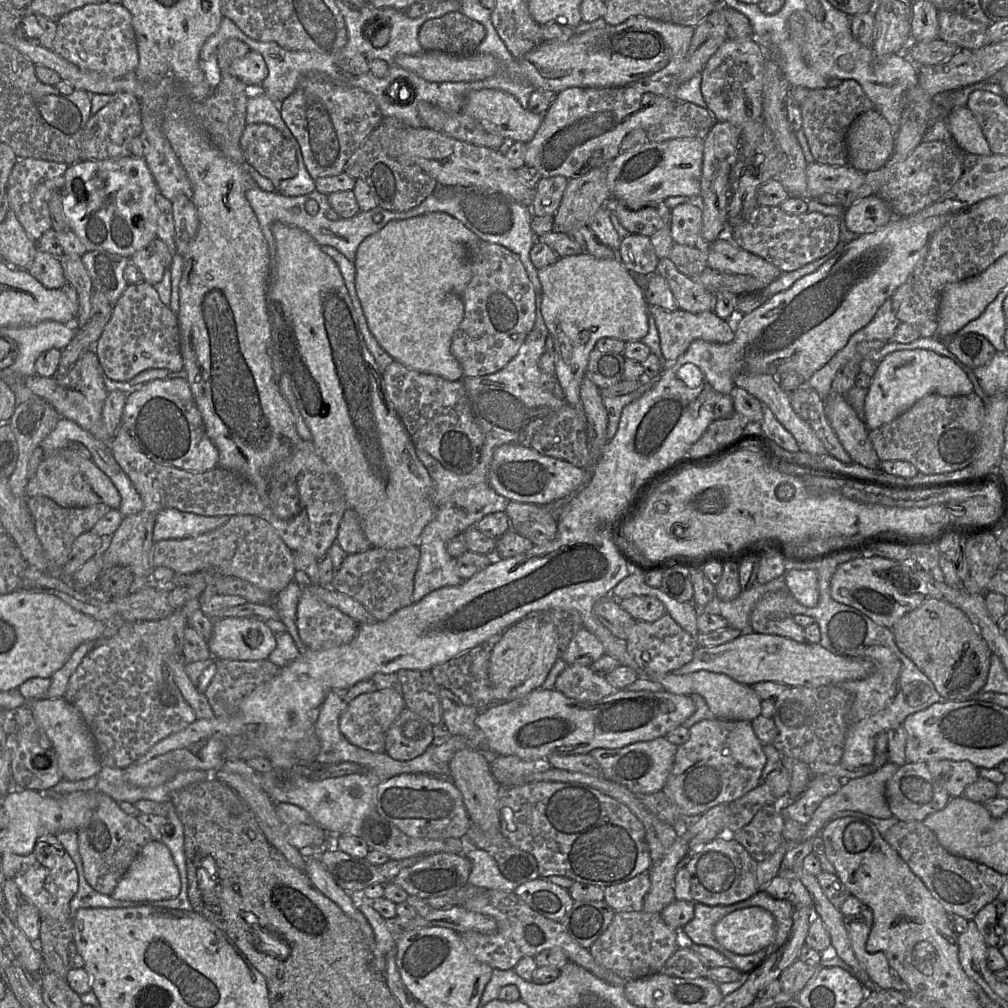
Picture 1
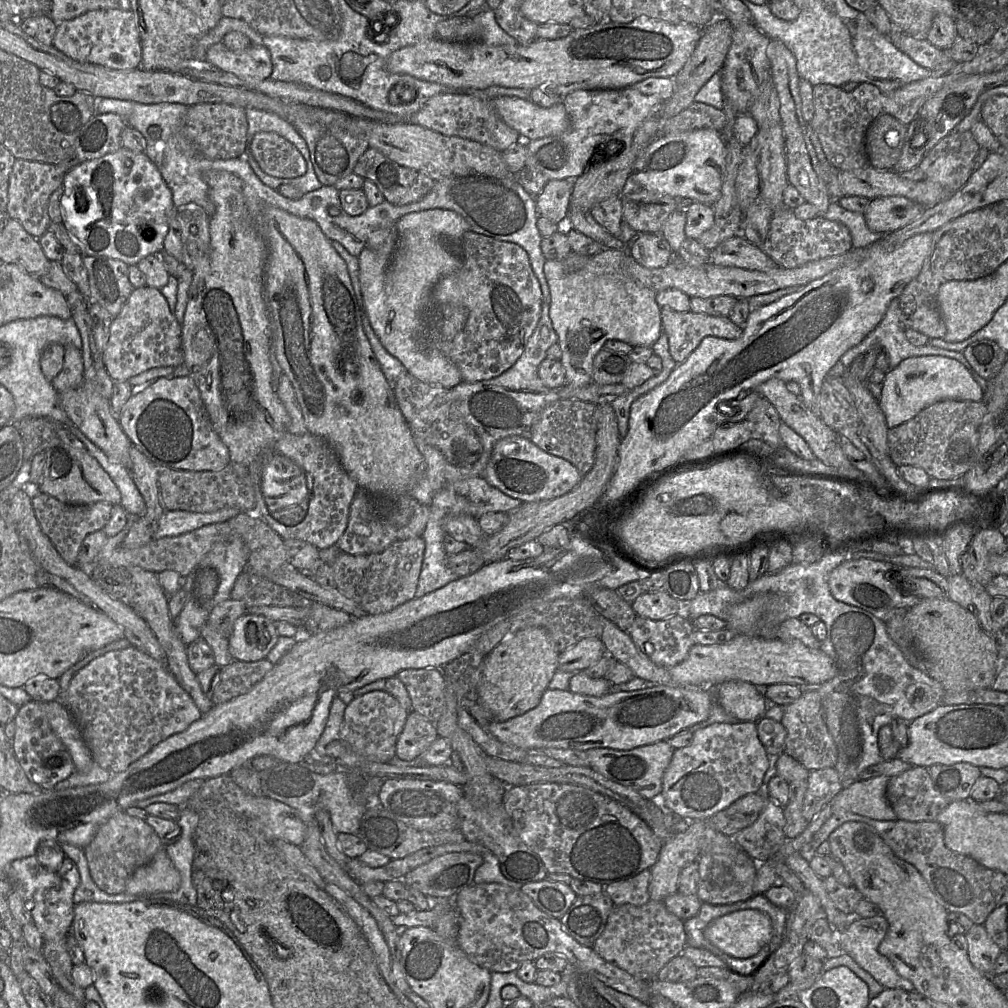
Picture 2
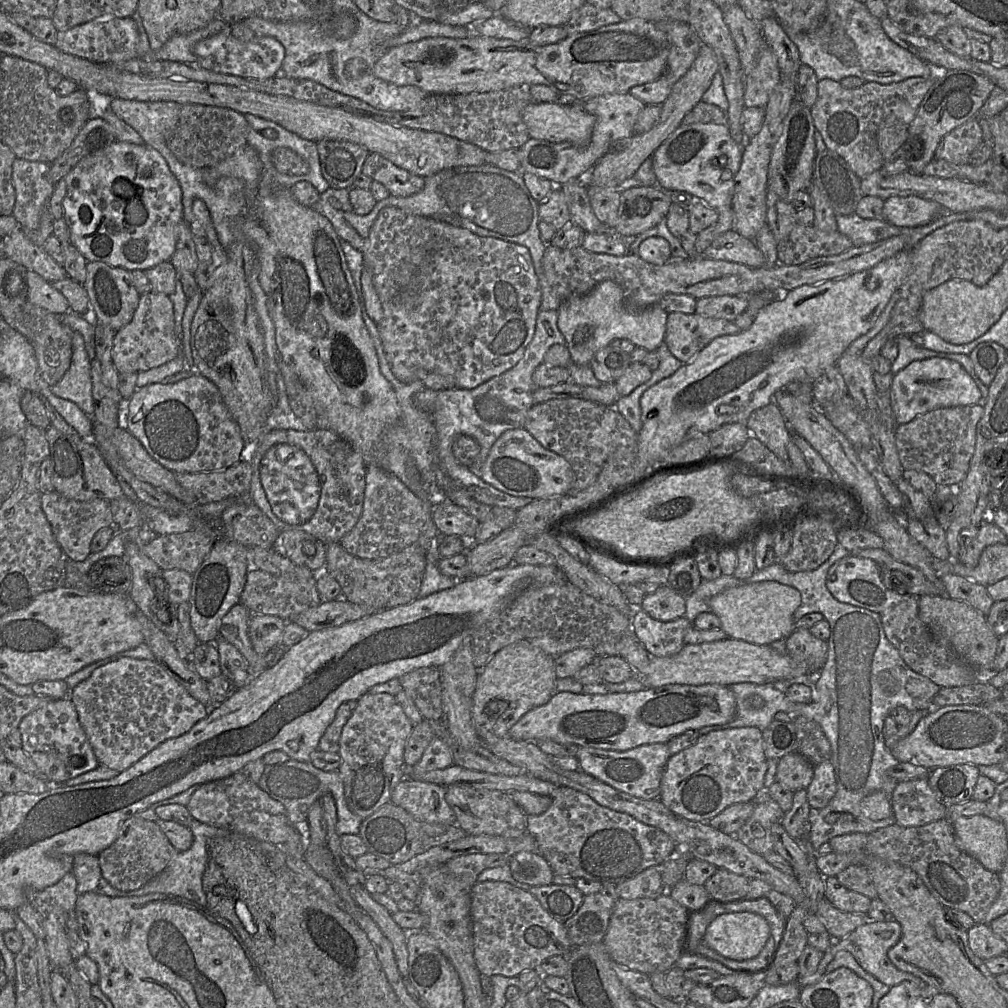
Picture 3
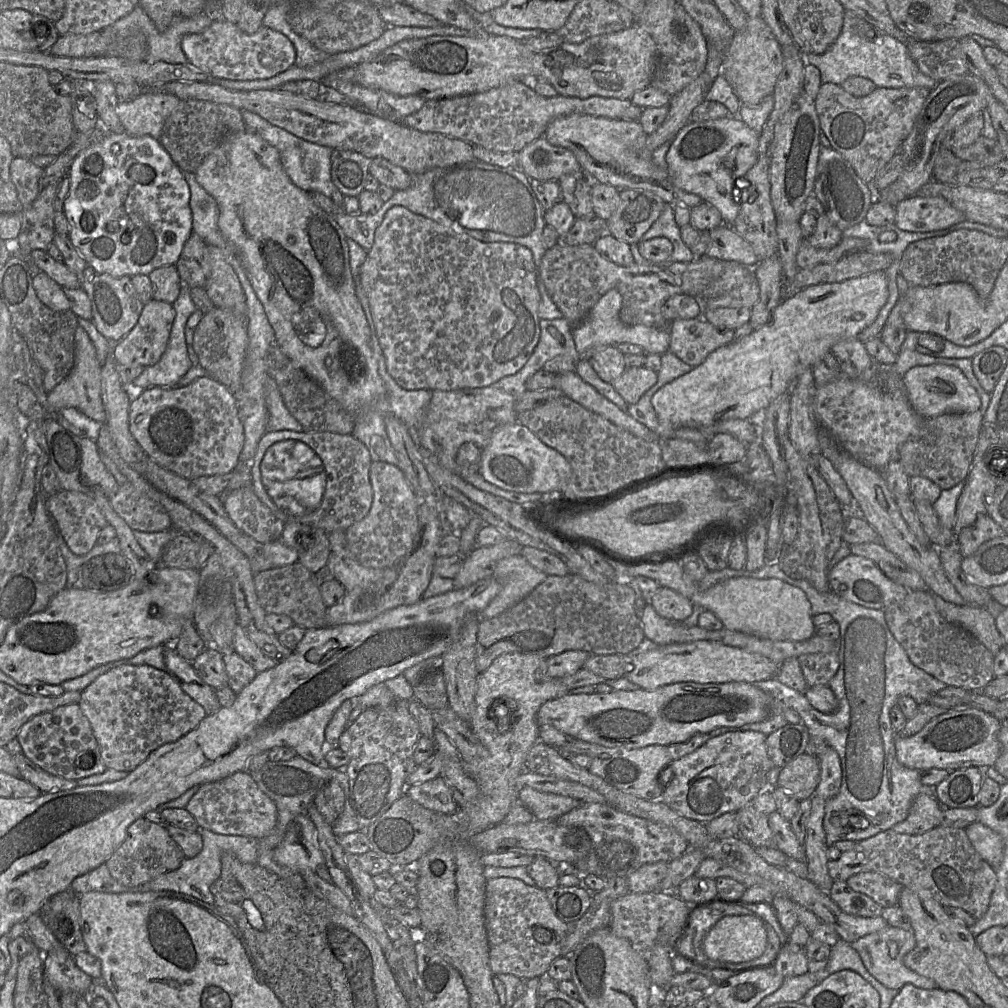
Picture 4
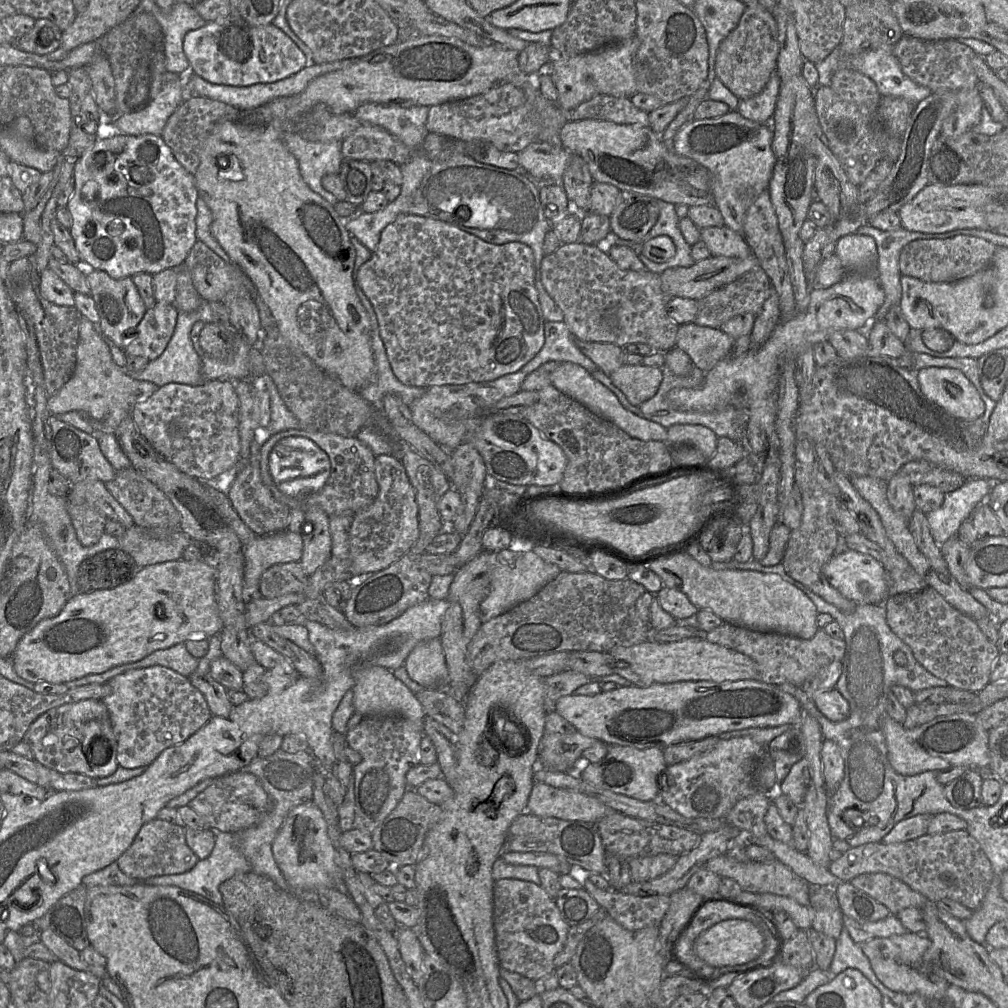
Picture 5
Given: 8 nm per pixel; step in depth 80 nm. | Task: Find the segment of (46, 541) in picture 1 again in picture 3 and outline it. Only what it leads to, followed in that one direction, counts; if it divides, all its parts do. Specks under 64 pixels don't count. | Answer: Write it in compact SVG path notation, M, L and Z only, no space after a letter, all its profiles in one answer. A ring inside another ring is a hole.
M53 491L42 493L41 507L63 553L76 562L85 560L91 554L90 545L99 530L113 526L110 502L104 499L78 501Z

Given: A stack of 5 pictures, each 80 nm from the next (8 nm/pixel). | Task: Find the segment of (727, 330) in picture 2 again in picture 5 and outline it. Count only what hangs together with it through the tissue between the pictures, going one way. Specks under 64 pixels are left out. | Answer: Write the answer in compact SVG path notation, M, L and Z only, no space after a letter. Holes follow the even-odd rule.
M685 323L678 328L675 346L690 356L695 367L707 372L727 356L734 340L719 328Z

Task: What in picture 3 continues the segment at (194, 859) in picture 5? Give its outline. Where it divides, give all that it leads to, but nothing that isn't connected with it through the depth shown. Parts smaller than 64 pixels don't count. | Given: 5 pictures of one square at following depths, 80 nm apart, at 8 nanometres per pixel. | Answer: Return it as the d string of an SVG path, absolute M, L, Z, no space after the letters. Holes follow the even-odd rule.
M134 816L123 822L117 839L97 857L102 876L114 888L132 891L163 872L178 852L156 822Z

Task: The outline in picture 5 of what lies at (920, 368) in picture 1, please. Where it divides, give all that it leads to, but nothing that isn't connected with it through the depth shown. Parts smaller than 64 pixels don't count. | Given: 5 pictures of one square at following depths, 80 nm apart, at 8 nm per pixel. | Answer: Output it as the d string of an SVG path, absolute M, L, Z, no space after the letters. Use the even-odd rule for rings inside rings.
M926 367L917 371L923 394L957 418L973 421L985 412L985 404L972 382L959 369Z

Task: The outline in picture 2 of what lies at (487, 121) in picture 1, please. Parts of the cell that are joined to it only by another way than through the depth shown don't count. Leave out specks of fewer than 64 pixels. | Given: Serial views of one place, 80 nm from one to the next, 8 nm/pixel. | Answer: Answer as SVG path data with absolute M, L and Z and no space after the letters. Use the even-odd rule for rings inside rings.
M499 96L491 102L502 120L516 130L523 141L560 135L569 127L569 118L561 100L548 108L534 104L529 98L514 96Z

